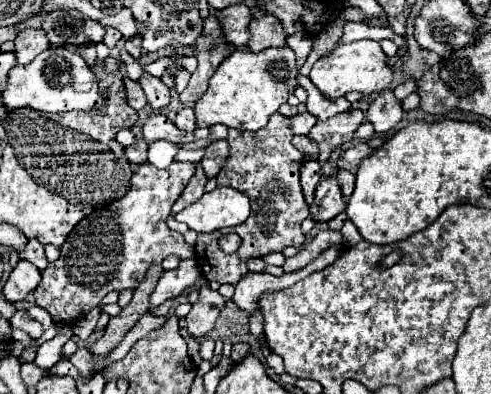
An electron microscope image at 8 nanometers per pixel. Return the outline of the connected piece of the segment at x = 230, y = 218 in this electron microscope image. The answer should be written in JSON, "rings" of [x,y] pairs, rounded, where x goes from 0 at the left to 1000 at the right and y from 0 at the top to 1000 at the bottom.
{"rings":[[[442,472],[434,487],[409,497],[409,508],[373,528],[356,553],[397,589],[438,589],[495,569],[503,548],[507,503],[470,472]]]}

